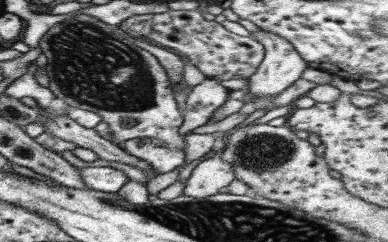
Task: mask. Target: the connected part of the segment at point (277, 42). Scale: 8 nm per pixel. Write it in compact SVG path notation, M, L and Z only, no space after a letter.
M264 29L251 32L263 48L263 59L248 78L246 92L253 96L277 96L300 78L307 62L281 36Z

